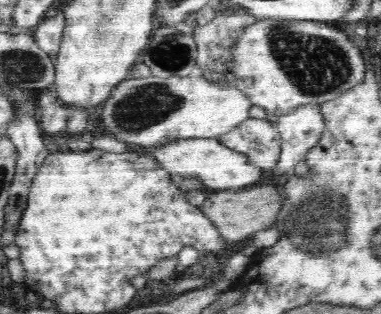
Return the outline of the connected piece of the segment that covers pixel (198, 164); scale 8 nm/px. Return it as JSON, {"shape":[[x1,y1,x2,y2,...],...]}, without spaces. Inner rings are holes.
{"shape":[[191,138,169,140,156,148,133,148,140,153,147,154,156,159,163,169,169,173,177,173,183,177,194,177,202,181,208,192,218,190,240,190,247,185,257,185,261,179,265,179,263,169,253,165,247,156,237,153,223,145,218,138]]}

